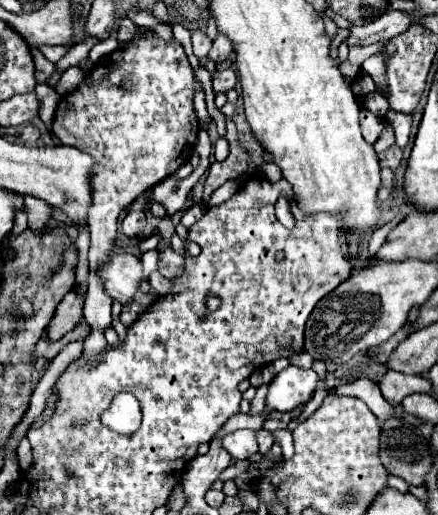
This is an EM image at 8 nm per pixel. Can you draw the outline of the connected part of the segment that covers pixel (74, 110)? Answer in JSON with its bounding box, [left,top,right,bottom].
[52,35,200,361]

